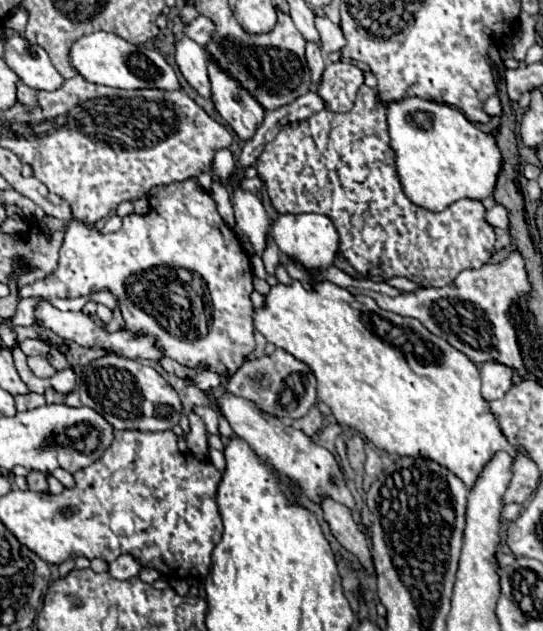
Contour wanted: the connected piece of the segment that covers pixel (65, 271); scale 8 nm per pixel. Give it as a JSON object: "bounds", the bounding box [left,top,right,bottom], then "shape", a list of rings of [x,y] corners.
{"bounds":[17,178,255,376],"shape":[[[197,178],[159,184],[151,188],[147,198],[151,204],[147,214],[125,216],[123,226],[107,236],[79,220],[69,220],[55,272],[43,280],[37,280],[35,284],[19,288],[17,296],[19,300],[31,296],[79,298],[107,290],[117,298],[125,328],[131,328],[131,332],[147,332],[147,336],[155,336],[155,344],[163,348],[163,356],[173,358],[187,368],[207,364],[211,372],[231,376],[255,350],[255,310],[251,304],[253,270],[249,256],[245,254],[235,232],[219,216],[209,192],[199,186]]]}

